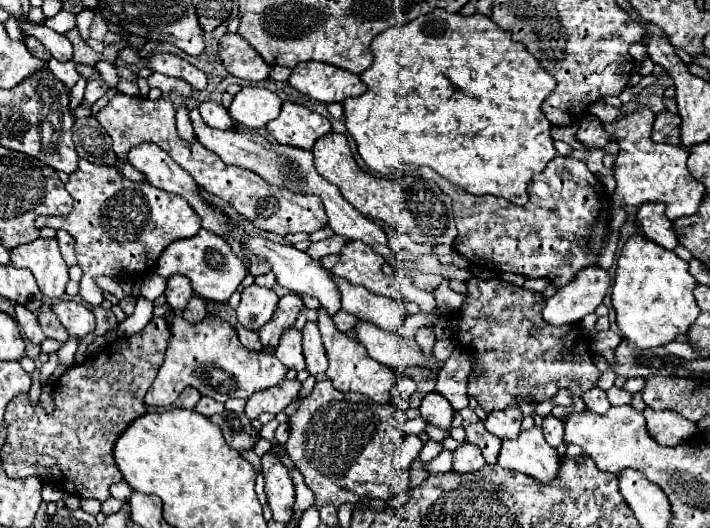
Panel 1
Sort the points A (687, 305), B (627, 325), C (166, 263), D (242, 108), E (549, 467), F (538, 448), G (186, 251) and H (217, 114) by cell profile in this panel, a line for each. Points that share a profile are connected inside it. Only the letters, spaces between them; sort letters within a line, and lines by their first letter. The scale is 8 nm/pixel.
A B
C G
D
E F
H

